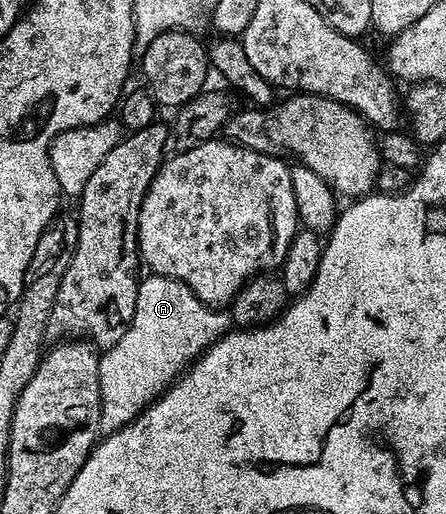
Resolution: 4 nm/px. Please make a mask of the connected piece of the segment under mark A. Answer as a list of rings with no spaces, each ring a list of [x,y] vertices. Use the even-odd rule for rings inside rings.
[[[144,275],[137,290],[137,310],[133,310],[133,318],[127,323],[125,334],[121,334],[121,342],[99,356],[99,389],[103,399],[100,429],[104,433],[116,432],[130,420],[140,416],[206,352],[210,344],[217,343],[232,328],[230,315],[226,311],[213,309],[201,302],[201,298],[197,298],[197,294],[193,294],[193,290],[185,286],[185,282],[168,276]]]

